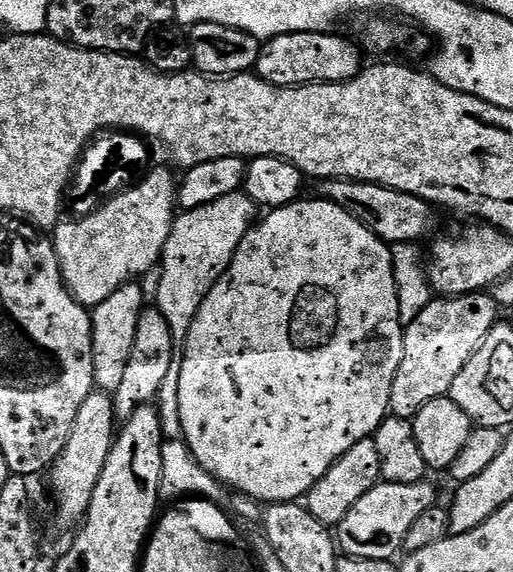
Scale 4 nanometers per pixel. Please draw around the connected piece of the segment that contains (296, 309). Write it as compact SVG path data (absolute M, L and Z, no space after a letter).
M314 197L314 202L305 202L306 200L298 200L279 206L268 211L269 214L260 219L247 232L247 236L243 236L243 244L239 244L239 248L235 252L235 256L231 260L231 264L227 268L227 272L215 284L215 288L211 288L211 292L207 292L207 296L203 300L203 304L199 308L199 312L195 316L195 320L191 324L191 332L187 332L187 340L183 347L183 353L180 355L179 365L179 410L181 420L181 438L189 447L190 453L193 454L195 460L204 468L211 477L216 478L224 487L230 491L236 492L238 495L246 498L254 498L256 502L262 504L272 504L275 502L295 502L304 499L309 493L309 489L319 481L323 475L333 467L333 465L342 458L351 448L355 448L355 444L359 444L359 440L364 438L372 438L373 434L379 428L379 424L389 414L389 401L391 400L391 384L395 380L395 372L399 372L399 364L403 360L403 340L405 339L405 327L401 324L399 316L399 296L395 288L395 272L393 271L393 251L390 243L383 241L379 236L375 236L375 232L368 230L362 222L355 220L355 216L348 214L343 208L339 208L339 204L334 202L326 202L324 198Z

